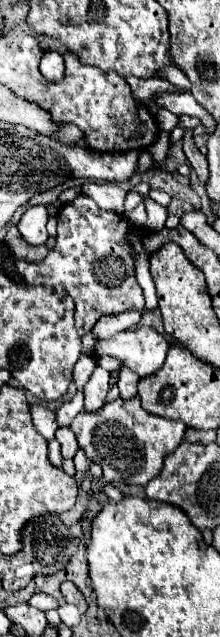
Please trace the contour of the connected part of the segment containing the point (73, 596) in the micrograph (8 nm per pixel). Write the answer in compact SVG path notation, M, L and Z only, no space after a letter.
M63 582L63 584L61 584L61 594L63 594L63 598L65 598L67 602L75 604L75 606L79 608L81 614L85 614L85 610L87 610L87 602L85 602L83 594L77 590L77 586L75 586L73 582Z

